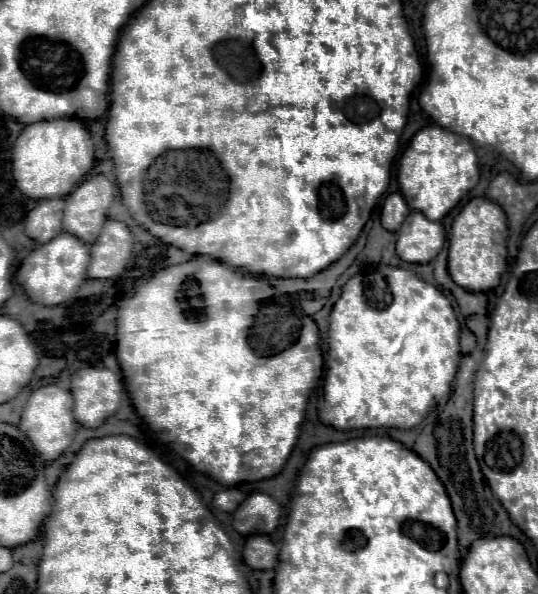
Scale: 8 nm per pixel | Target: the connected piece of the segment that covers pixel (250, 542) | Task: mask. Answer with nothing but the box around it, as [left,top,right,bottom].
[243,535,277,569]

